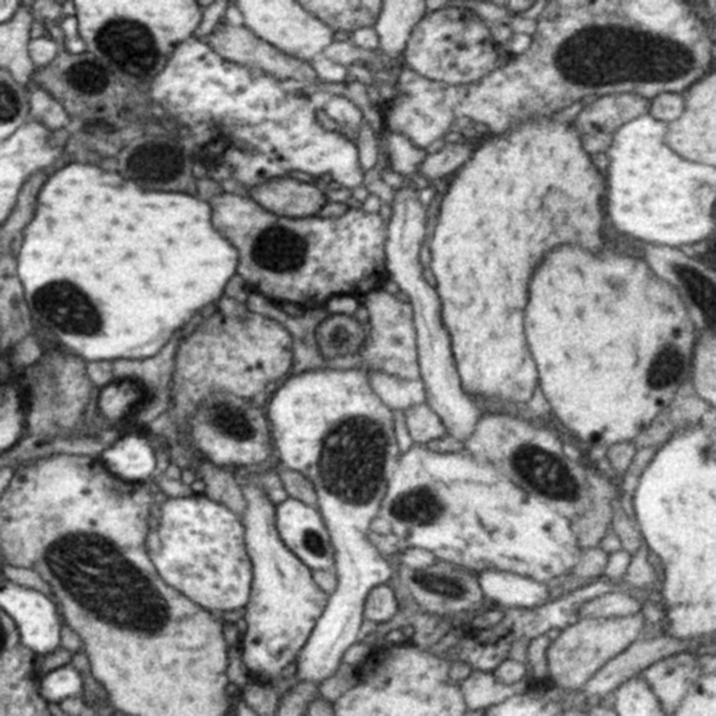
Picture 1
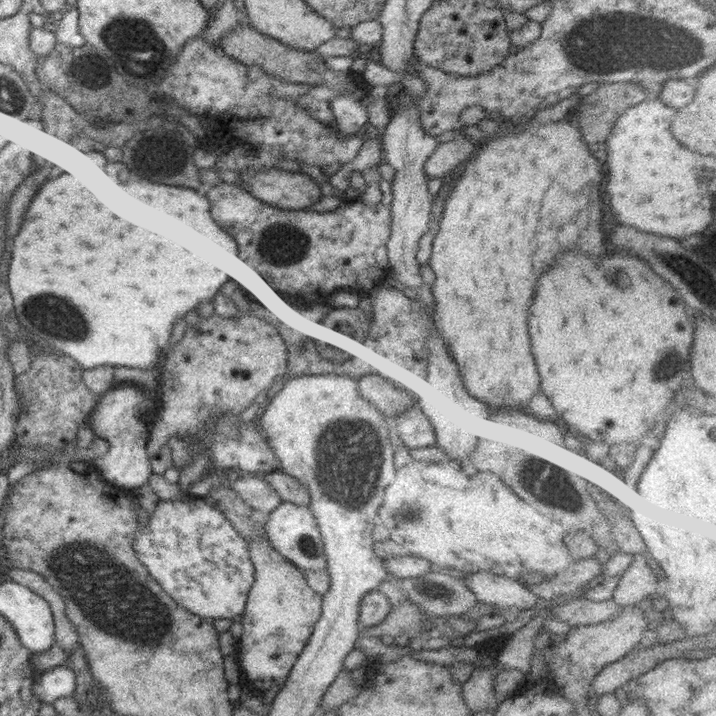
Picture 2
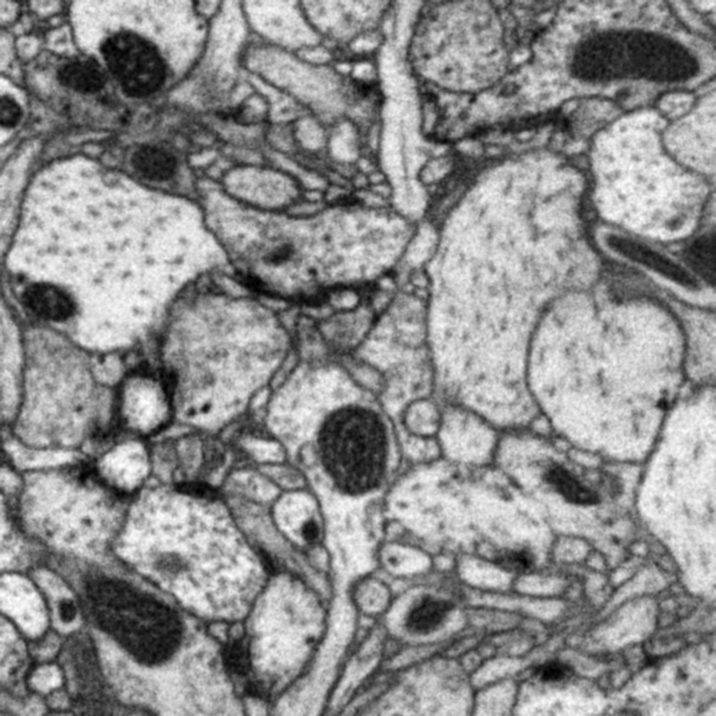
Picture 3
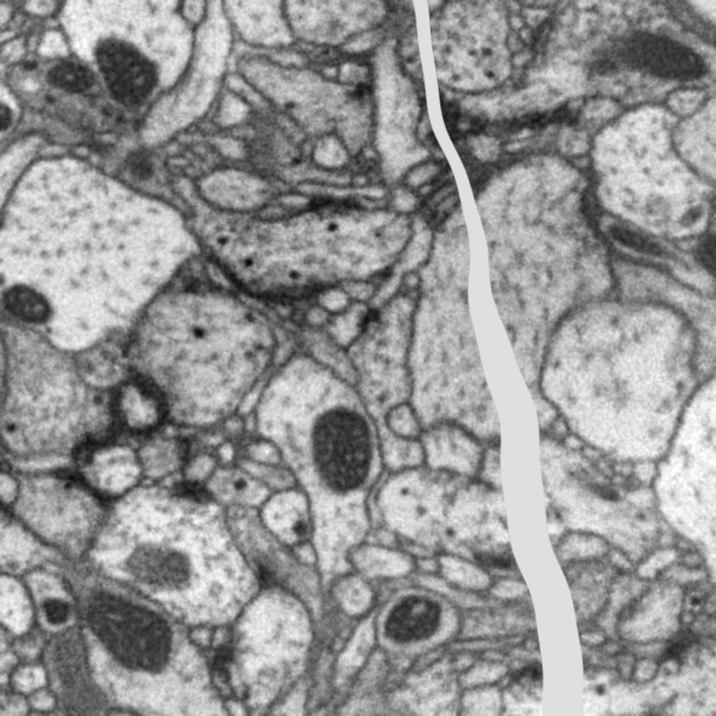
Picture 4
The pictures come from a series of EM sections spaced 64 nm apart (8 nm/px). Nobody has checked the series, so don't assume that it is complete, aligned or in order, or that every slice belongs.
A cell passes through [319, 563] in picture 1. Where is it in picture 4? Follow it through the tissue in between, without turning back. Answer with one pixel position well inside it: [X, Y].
[286, 512]

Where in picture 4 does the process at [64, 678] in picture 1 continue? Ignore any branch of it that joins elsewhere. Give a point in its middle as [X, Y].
[26, 679]

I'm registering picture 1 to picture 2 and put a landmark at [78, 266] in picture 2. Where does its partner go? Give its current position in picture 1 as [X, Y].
[84, 255]

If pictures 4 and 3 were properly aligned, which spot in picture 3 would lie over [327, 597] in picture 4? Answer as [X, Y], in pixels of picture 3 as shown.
[340, 594]

